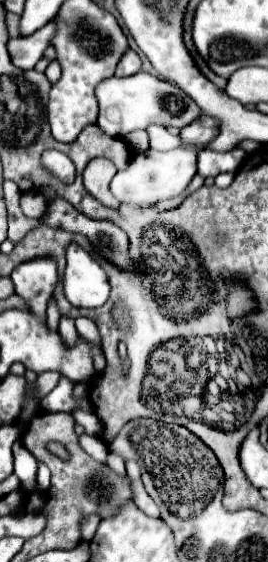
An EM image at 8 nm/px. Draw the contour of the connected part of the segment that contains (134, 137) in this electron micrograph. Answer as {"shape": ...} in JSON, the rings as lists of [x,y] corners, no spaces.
{"shape":[[[146,131],[128,133],[124,139],[130,143],[130,147],[132,147],[134,153],[142,153],[142,151],[148,149],[148,133],[146,133]]]}

